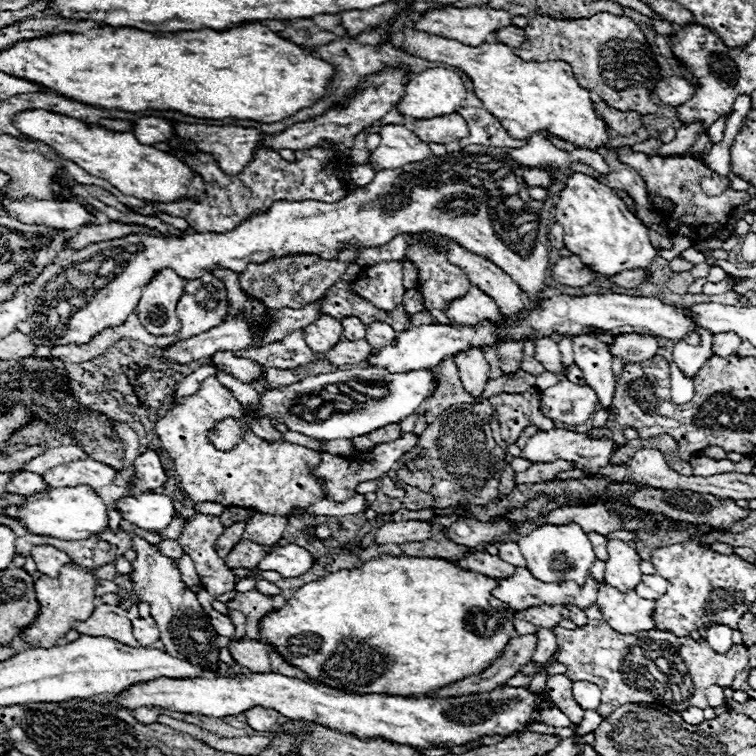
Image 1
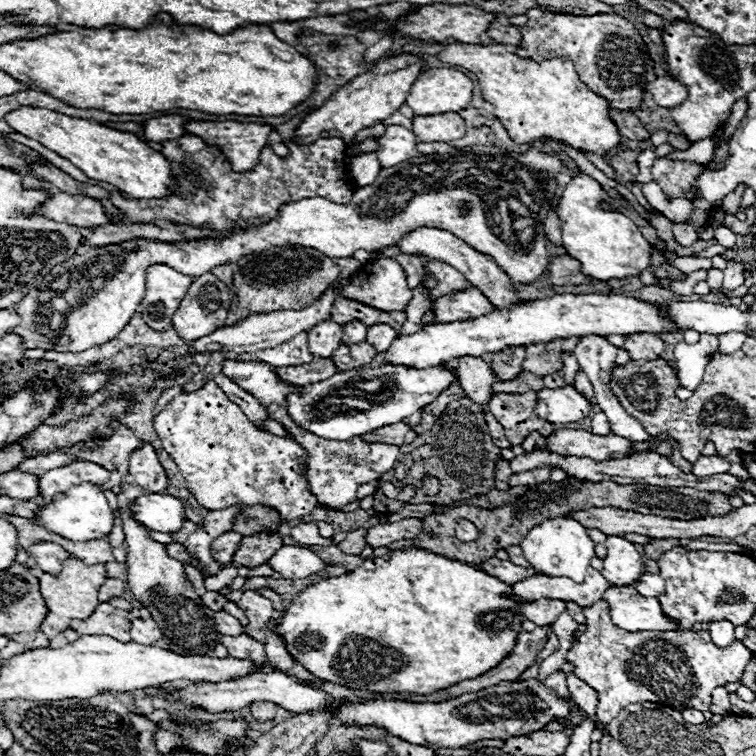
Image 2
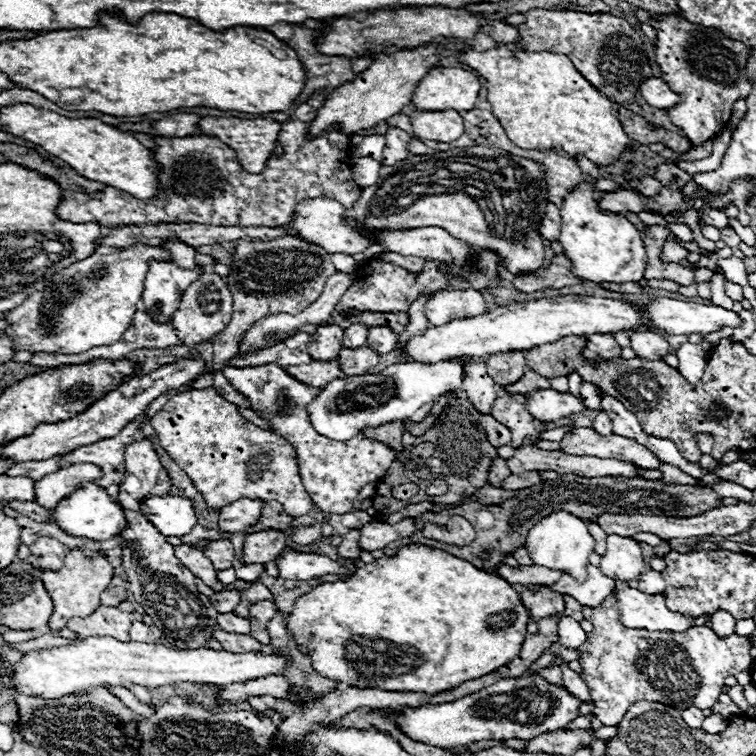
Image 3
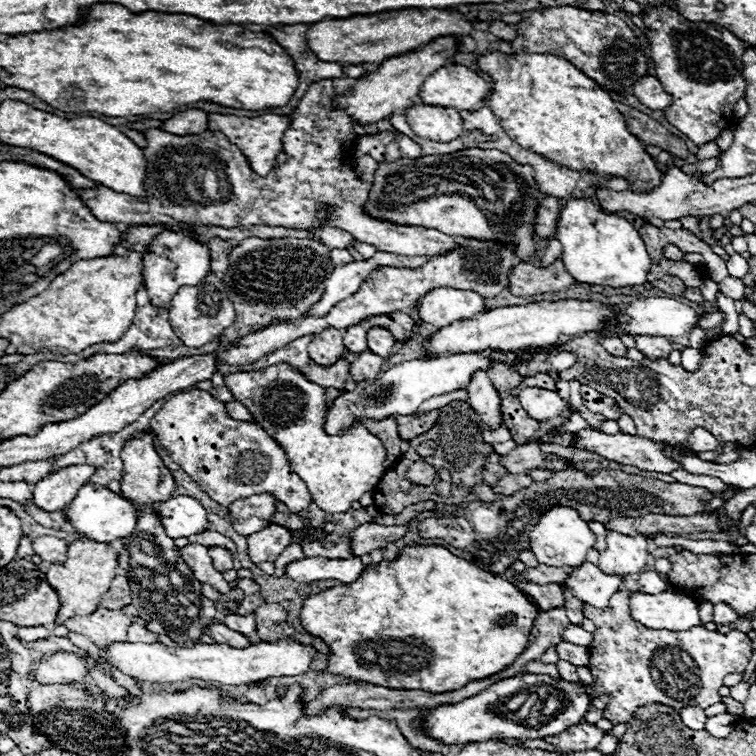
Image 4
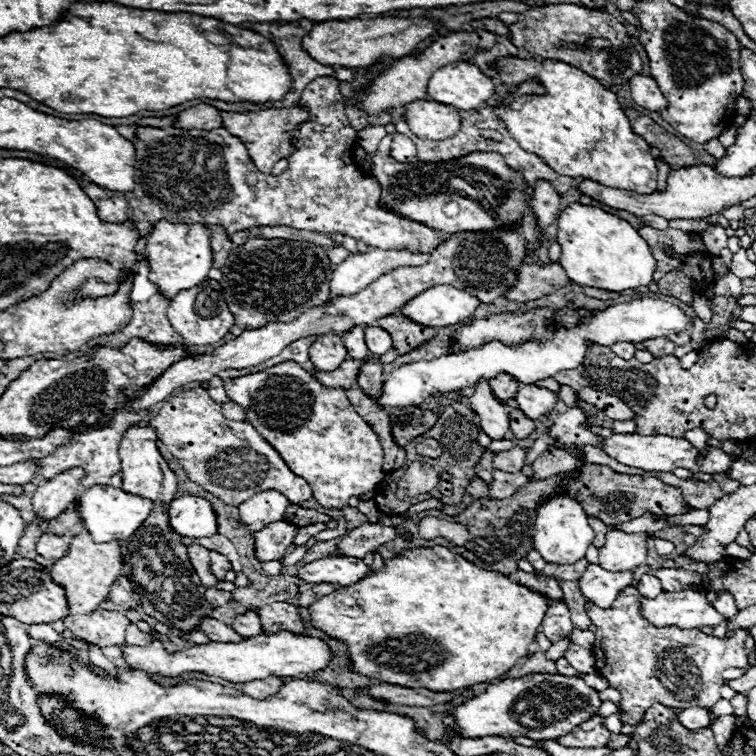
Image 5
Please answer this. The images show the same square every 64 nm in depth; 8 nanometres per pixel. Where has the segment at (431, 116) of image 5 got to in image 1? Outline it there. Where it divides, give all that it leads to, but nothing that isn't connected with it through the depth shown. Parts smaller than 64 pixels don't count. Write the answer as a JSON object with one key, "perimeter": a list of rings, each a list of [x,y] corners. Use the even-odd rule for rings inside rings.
{"perimeter":[[[446,114],[442,118],[426,118],[426,120],[416,120],[414,124],[414,134],[422,142],[434,142],[434,144],[448,144],[460,138],[466,138],[468,134],[468,124],[460,114]]]}

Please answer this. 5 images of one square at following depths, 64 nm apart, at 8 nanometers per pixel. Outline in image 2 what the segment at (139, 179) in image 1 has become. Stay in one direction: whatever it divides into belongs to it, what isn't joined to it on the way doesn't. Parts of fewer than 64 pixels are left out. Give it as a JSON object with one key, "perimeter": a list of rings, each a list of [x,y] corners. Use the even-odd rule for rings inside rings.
{"perimeter":[[[24,106],[20,110],[6,114],[6,122],[16,132],[32,140],[38,140],[48,150],[70,160],[88,178],[108,182],[132,198],[138,198],[138,200],[166,198],[166,196],[172,196],[174,190],[178,188],[178,178],[172,176],[170,162],[160,152],[144,144],[136,134],[112,130],[94,120],[70,118],[46,108],[30,108],[30,106]]]}

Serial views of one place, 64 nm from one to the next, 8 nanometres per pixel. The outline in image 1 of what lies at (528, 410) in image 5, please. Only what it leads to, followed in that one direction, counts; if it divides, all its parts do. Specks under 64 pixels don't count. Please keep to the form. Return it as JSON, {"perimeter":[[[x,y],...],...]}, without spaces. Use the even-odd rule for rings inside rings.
{"perimeter":[[[560,380],[548,390],[542,390],[542,410],[554,422],[564,422],[570,426],[578,426],[592,418],[592,414],[600,408],[596,392],[586,384],[578,386],[568,380]]]}

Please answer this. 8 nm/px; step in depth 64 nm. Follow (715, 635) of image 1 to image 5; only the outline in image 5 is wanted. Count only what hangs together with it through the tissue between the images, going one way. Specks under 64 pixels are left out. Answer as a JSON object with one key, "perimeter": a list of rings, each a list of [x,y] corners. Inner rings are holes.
{"perimeter":[[[726,592],[726,594],[722,594],[722,596],[718,596],[716,600],[714,600],[714,608],[722,614],[722,616],[726,616],[726,618],[732,618],[734,614],[738,614],[738,608],[734,606],[734,598]]]}

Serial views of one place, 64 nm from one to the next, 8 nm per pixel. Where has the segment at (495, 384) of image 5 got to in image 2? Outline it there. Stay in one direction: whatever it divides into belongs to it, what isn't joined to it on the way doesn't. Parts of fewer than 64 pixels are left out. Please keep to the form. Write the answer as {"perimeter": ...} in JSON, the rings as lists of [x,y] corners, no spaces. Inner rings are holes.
{"perimeter":[[[506,346],[498,356],[492,356],[492,372],[498,380],[512,380],[522,372],[524,362],[524,348],[520,346]]]}

